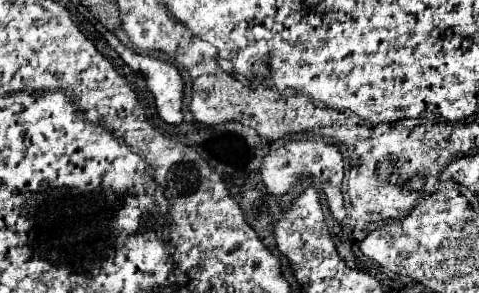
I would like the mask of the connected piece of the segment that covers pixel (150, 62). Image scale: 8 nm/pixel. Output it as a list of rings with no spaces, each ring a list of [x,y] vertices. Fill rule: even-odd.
[[[100,26],[100,32],[106,36],[108,44],[122,56],[122,60],[136,72],[146,78],[148,90],[156,98],[158,114],[168,124],[182,124],[182,98],[184,98],[184,78],[176,70],[176,66],[156,60],[152,56],[140,56],[126,48],[112,32]]]

